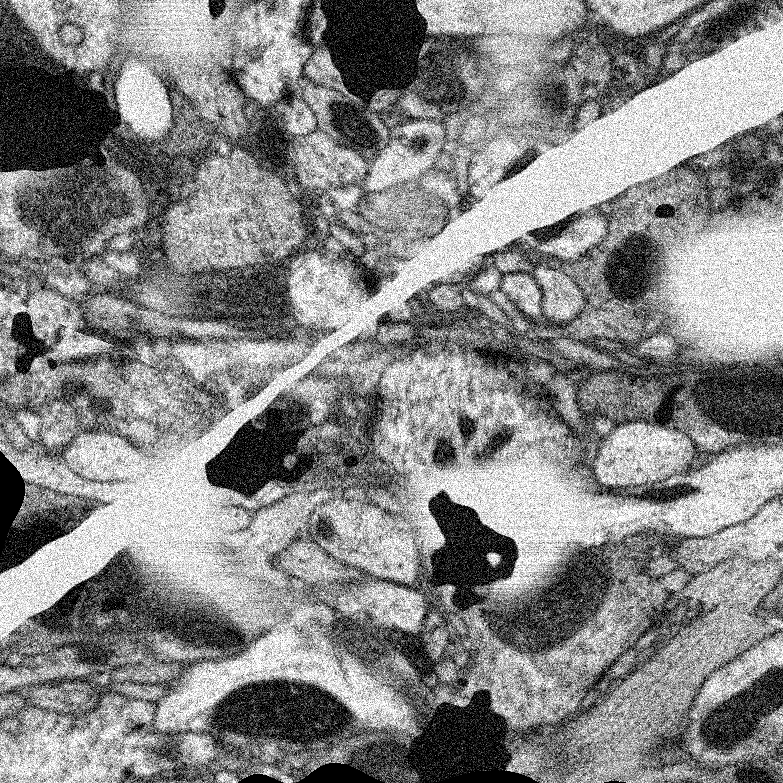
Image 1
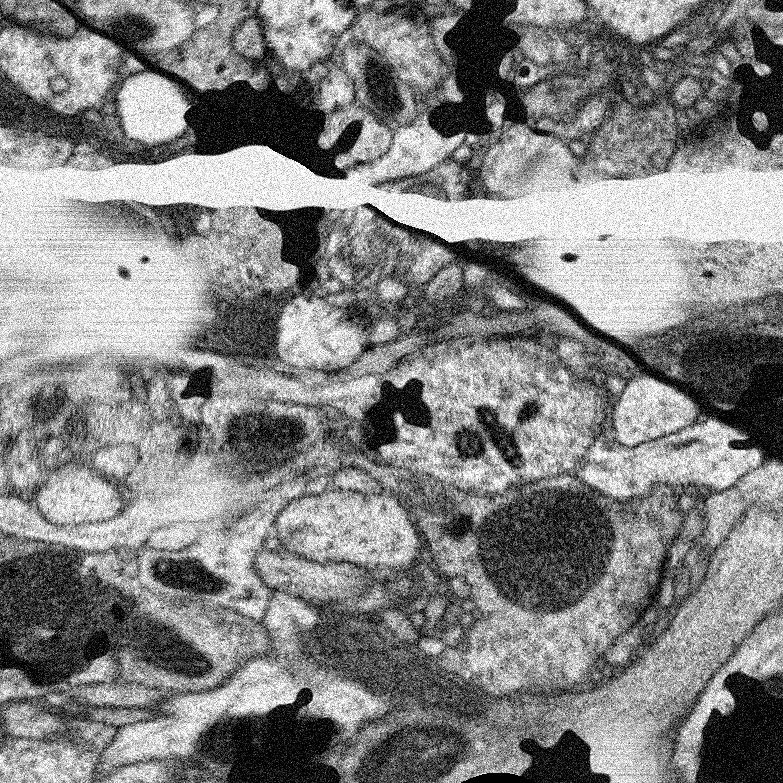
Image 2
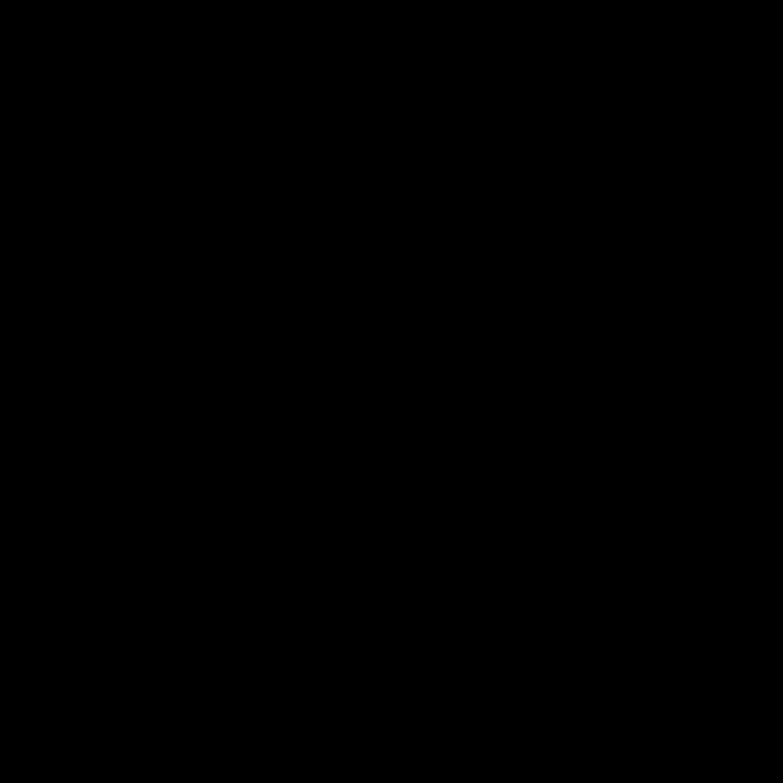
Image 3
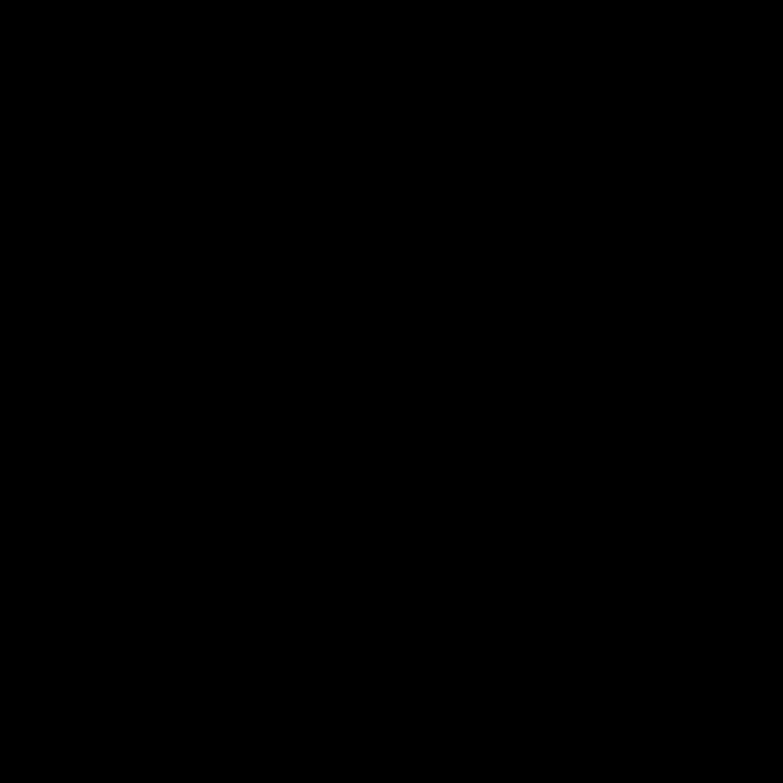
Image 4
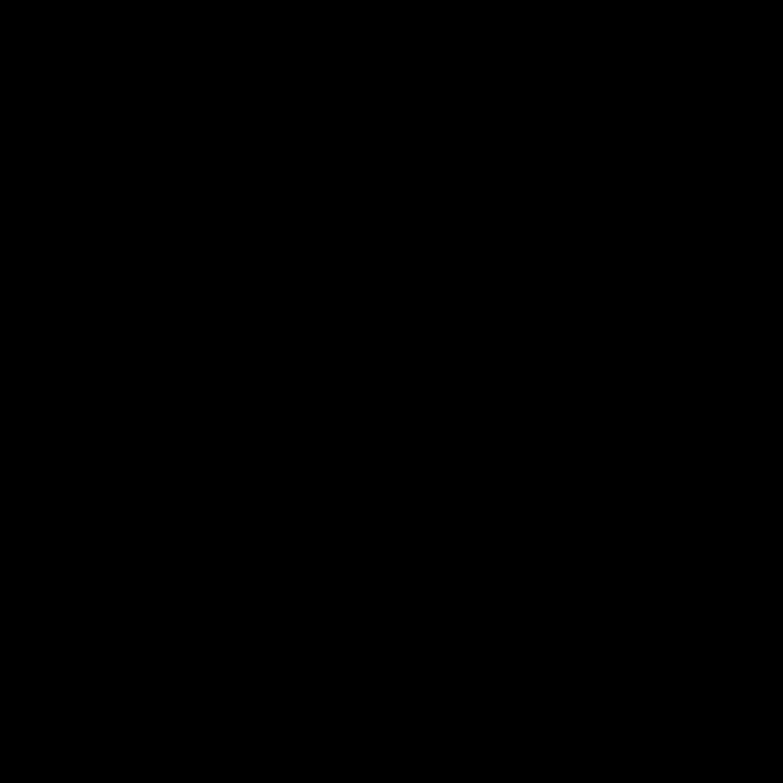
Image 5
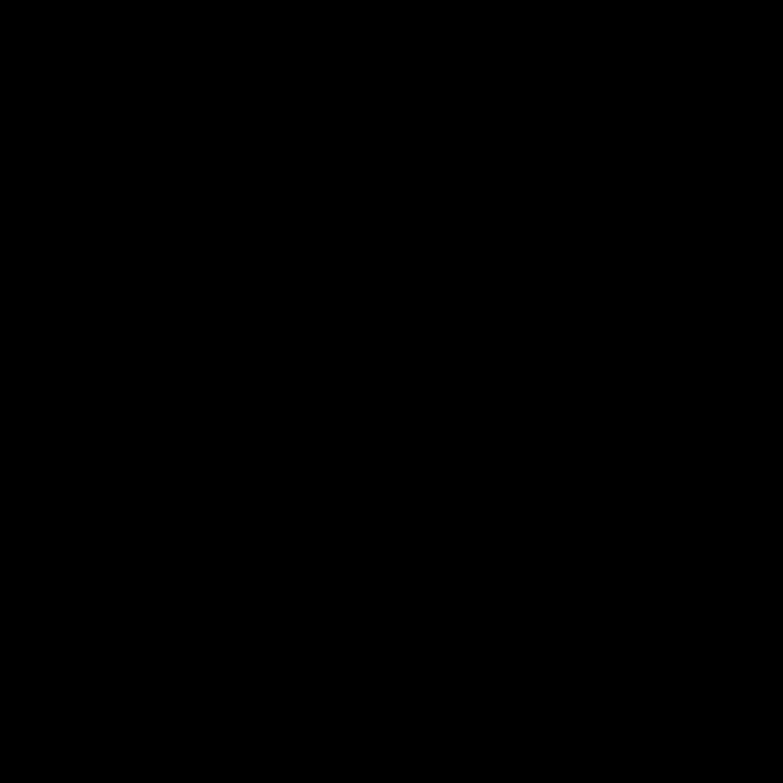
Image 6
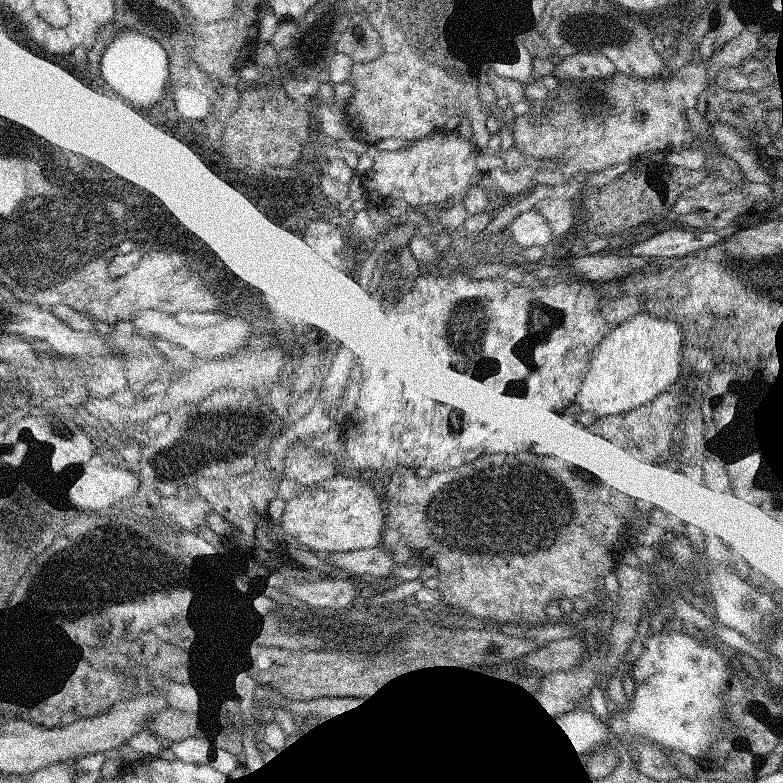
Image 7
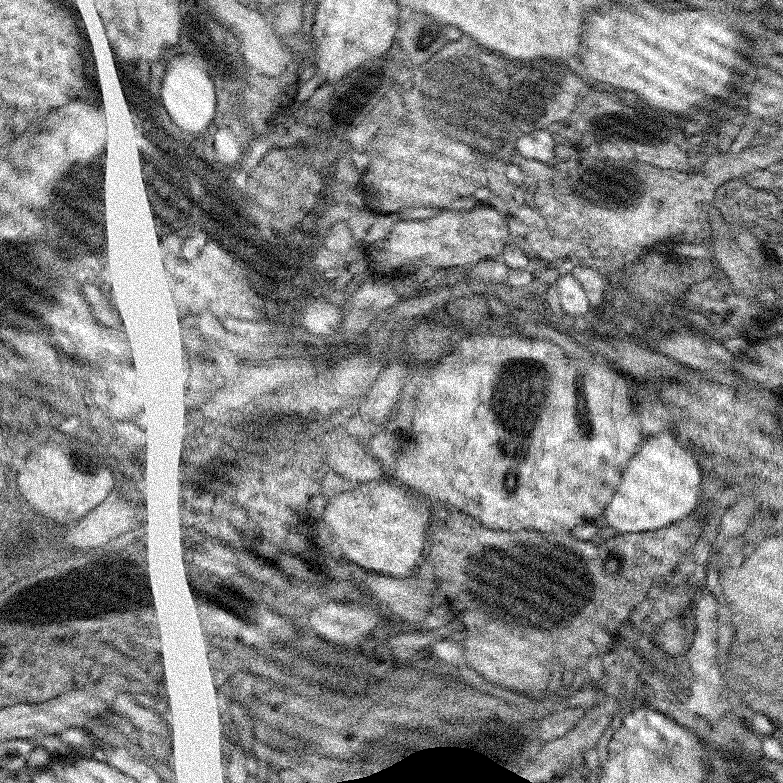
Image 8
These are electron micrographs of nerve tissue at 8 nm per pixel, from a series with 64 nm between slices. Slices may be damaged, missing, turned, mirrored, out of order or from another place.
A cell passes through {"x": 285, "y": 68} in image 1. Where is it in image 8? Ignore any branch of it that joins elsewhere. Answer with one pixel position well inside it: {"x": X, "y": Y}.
{"x": 354, "y": 21}

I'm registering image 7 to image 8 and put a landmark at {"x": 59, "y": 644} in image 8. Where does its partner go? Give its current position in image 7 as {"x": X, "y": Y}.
{"x": 100, "y": 640}

